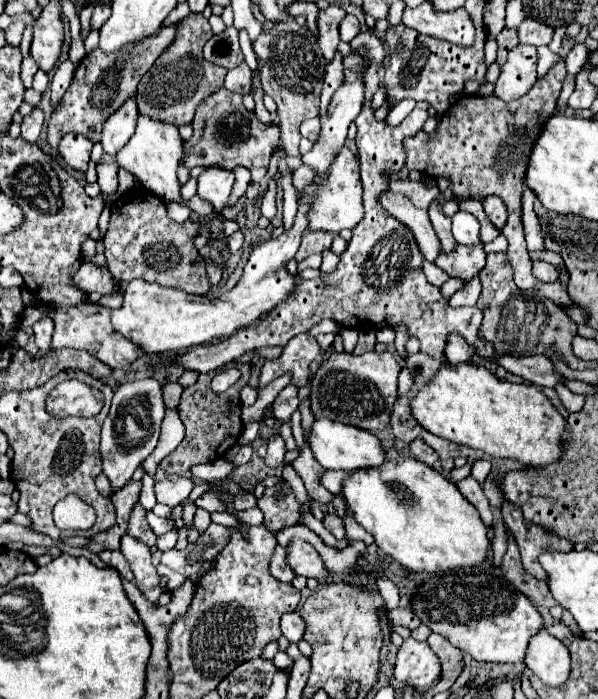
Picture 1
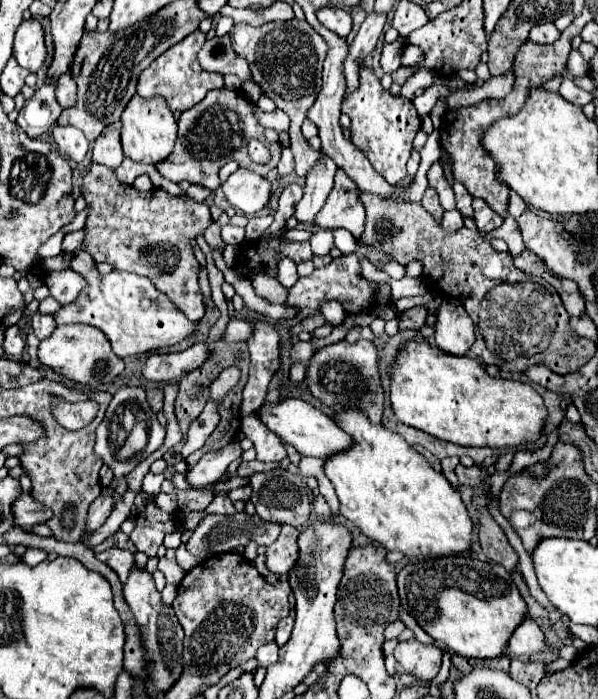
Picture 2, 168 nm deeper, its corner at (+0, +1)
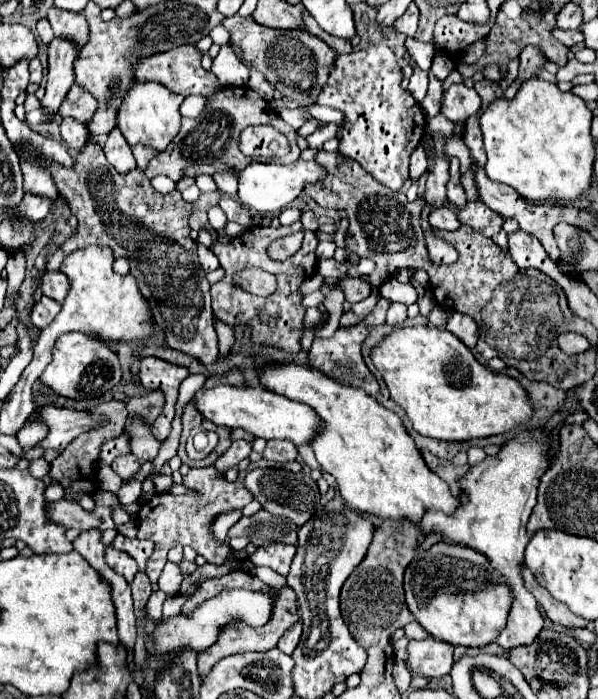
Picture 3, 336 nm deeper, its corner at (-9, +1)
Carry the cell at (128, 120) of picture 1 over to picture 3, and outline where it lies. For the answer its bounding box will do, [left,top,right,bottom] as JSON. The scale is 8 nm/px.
[103,127,135,173]

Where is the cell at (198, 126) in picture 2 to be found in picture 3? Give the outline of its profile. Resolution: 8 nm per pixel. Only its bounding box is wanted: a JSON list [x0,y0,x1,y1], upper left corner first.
[145,87,299,181]

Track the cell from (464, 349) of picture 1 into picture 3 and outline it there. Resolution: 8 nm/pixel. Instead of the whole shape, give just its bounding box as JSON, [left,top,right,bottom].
[447,311,479,349]

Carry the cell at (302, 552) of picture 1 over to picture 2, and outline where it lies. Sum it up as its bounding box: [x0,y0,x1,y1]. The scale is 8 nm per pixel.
[266,525,300,575]

